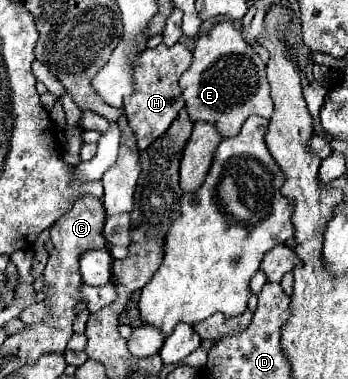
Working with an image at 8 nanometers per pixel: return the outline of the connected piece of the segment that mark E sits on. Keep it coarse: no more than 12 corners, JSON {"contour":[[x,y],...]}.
{"contour":[[232,22],[198,38],[180,88],[224,138],[272,114],[266,66]]}

